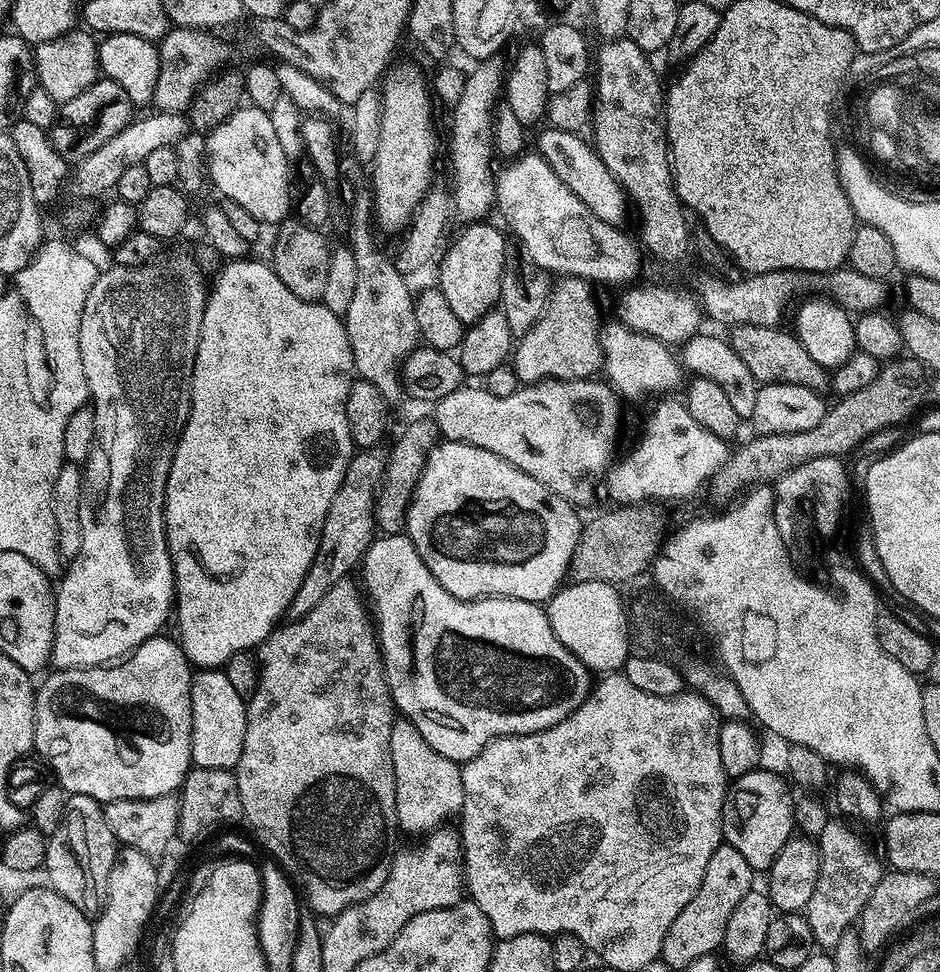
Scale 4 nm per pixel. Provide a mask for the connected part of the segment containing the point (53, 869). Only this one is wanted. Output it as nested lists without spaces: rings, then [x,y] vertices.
[[[69,795],[64,807],[64,821],[53,836],[47,837],[47,848],[43,871],[48,871],[47,883],[66,902],[74,902],[78,910],[86,914],[99,913],[108,896],[108,879],[112,869],[108,862],[108,846],[111,834],[110,826],[106,826],[104,809],[101,801],[89,796]]]

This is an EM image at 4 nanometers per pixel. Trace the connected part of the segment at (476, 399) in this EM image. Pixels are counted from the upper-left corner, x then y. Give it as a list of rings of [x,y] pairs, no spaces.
[[[596,378],[586,380],[544,380],[541,384],[521,386],[514,394],[510,394],[510,398],[494,398],[494,394],[487,392],[483,386],[476,386],[476,388],[465,386],[454,390],[454,394],[446,394],[446,398],[435,401],[434,408],[436,408],[436,413],[434,413],[434,419],[436,428],[440,431],[441,437],[443,437],[444,440],[473,444],[482,450],[490,450],[490,454],[498,454],[502,458],[506,458],[506,462],[518,466],[518,470],[530,474],[535,480],[542,482],[542,486],[554,490],[554,494],[558,494],[563,500],[569,500],[574,506],[588,504],[596,496],[596,480],[592,476],[603,477],[605,473],[607,473],[614,460],[612,451],[616,448],[616,434],[620,430],[621,401],[618,399],[616,393],[608,387],[607,383],[600,381],[599,384],[598,381],[599,379]]]

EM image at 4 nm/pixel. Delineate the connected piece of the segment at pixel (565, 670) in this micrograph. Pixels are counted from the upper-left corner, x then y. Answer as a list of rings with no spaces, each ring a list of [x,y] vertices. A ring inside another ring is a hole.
[[[406,534],[377,535],[366,550],[362,572],[363,568],[362,588],[374,613],[392,703],[403,719],[418,726],[418,734],[442,758],[467,762],[494,738],[546,730],[578,710],[591,692],[594,680],[588,668],[558,642],[541,605],[505,596],[488,596],[485,600],[454,598],[430,574]]]

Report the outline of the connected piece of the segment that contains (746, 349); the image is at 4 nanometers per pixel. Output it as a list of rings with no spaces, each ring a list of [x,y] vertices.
[[[737,324],[727,333],[728,345],[746,362],[746,370],[754,374],[759,384],[797,384],[823,393],[829,387],[829,373],[802,346],[795,331],[784,329],[784,326],[756,326],[754,324]]]

